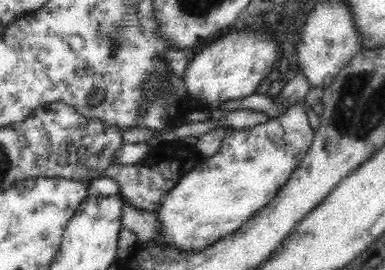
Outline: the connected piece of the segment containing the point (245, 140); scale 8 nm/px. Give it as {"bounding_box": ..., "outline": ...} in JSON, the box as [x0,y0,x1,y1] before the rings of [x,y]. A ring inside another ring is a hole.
{"bounding_box":[159,103,314,252],"outline":[[[295,103],[288,105],[279,116],[269,118],[267,122],[246,129],[227,128],[219,150],[178,180],[172,189],[162,197],[159,209],[159,224],[163,224],[163,244],[177,246],[184,252],[203,251],[219,239],[232,235],[265,208],[281,190],[299,163],[305,158],[311,146],[314,130],[305,114],[305,106]]]}

